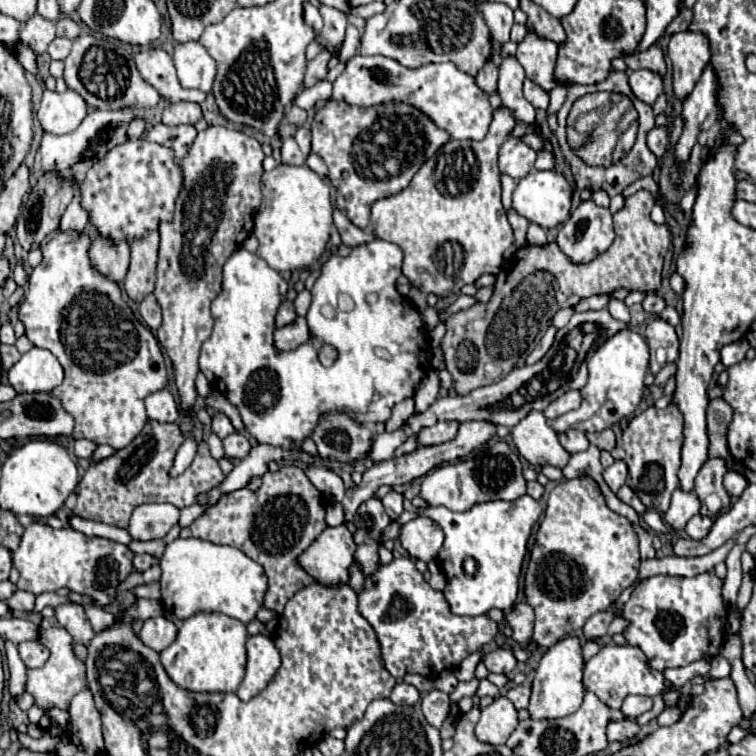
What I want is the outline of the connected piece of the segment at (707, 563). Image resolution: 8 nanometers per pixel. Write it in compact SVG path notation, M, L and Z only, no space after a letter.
M728 540L726 544L722 544L720 548L698 556L698 558L680 558L680 556L664 556L664 558L652 558L652 560L644 560L640 564L638 570L638 578L636 584L656 576L656 574L668 574L668 576L698 576L704 572L712 572L716 564L724 562L730 548L734 546L734 540Z

